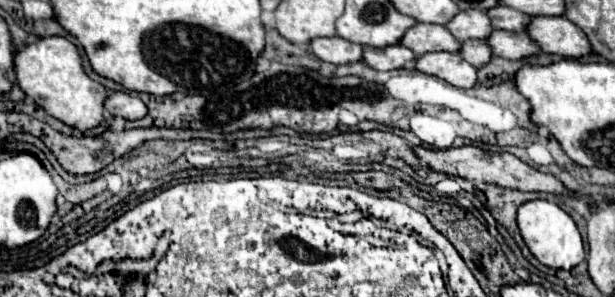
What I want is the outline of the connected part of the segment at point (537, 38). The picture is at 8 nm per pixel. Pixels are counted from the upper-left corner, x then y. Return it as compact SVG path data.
M532 16L526 34L540 46L542 52L564 58L580 58L590 54L586 34L564 16Z

